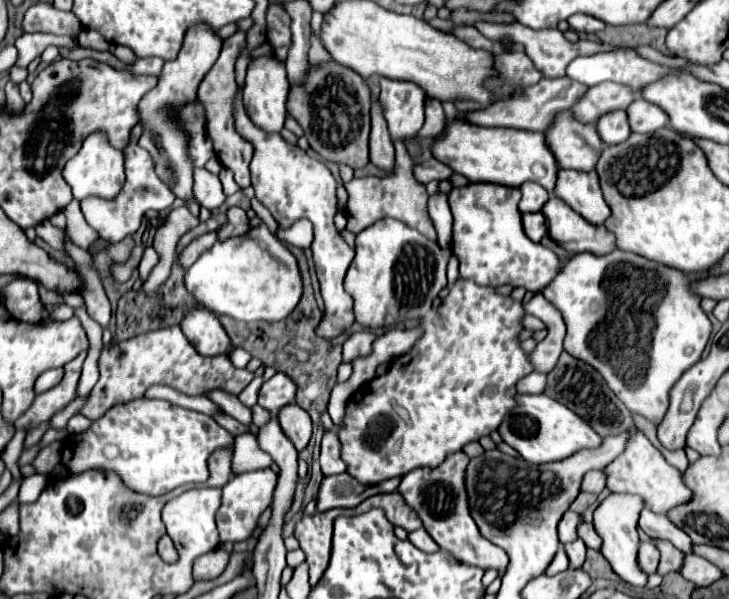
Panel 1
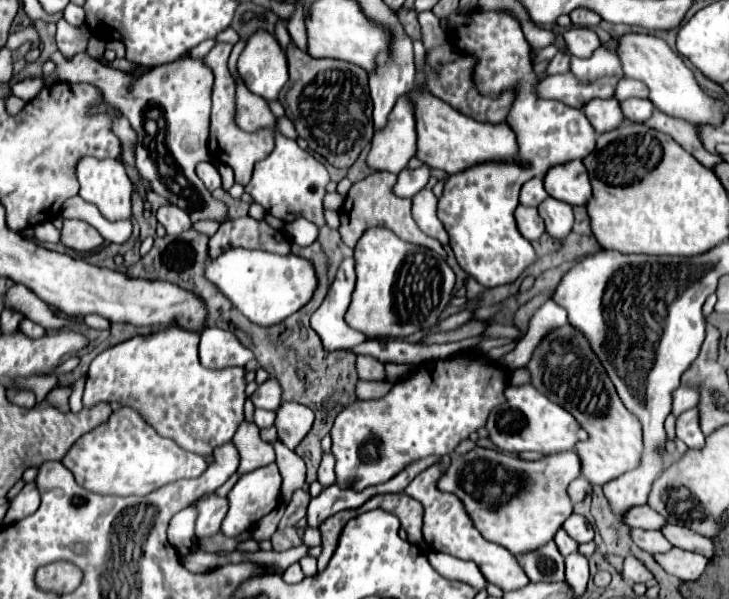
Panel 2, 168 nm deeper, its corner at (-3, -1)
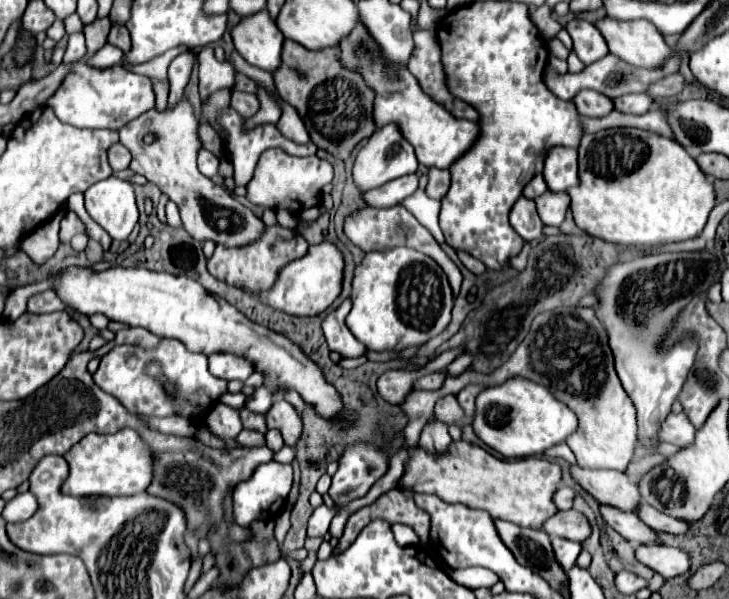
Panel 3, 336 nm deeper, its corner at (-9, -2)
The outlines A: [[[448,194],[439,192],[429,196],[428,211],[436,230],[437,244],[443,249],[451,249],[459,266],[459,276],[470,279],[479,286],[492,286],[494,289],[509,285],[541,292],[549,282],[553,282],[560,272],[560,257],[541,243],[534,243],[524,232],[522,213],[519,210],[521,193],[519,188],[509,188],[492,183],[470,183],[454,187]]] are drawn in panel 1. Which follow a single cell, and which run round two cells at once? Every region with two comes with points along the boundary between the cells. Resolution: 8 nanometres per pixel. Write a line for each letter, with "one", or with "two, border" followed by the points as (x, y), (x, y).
A: two, border (447, 194), (447, 202), (452, 216), (451, 248)

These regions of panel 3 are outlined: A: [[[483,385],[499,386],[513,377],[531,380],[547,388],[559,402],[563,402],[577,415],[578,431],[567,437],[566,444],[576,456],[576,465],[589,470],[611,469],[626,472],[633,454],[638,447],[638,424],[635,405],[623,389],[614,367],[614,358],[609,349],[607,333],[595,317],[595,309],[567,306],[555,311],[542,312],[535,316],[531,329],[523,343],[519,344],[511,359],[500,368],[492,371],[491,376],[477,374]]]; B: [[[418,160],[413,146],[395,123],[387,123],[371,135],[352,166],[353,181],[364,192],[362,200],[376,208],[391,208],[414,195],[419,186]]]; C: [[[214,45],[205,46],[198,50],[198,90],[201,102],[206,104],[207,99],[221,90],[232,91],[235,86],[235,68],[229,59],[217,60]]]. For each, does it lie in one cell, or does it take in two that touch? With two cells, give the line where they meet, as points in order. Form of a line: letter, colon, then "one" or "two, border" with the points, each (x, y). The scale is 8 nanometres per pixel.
A: one
B: two, border (418, 173), (400, 175), (364, 192)
C: one

